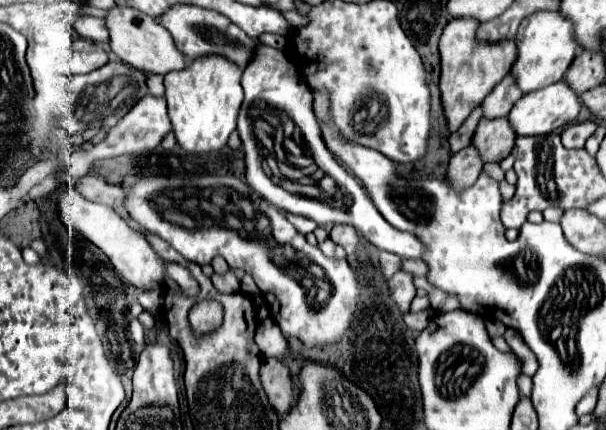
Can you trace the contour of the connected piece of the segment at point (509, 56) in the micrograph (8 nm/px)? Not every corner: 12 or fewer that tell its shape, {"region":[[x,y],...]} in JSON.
{"region":[[478,22],[440,36],[440,98],[456,132],[510,72],[514,40],[478,42]]}

